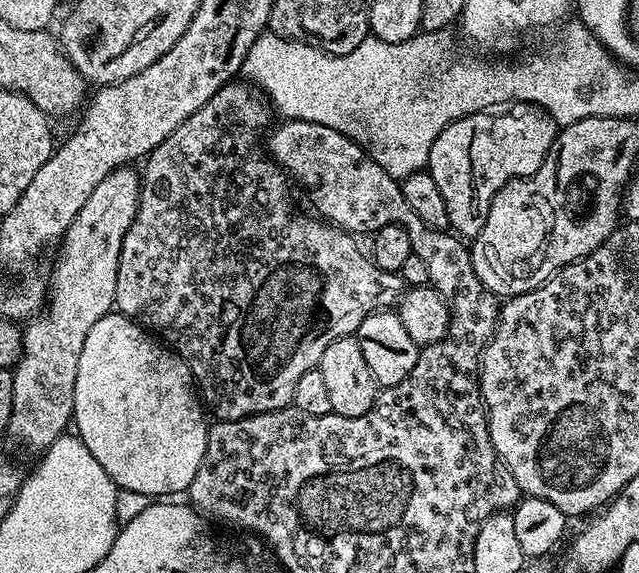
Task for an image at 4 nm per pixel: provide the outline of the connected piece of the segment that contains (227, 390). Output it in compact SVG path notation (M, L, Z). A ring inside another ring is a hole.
M231 82L216 90L216 94L212 94L212 98L208 98L208 102L204 102L196 114L172 130L172 134L168 134L168 138L164 138L164 142L160 142L160 146L156 146L145 157L146 173L143 171L140 176L142 193L138 199L136 218L128 234L124 234L114 299L117 311L141 324L189 364L190 372L197 378L196 388L201 399L211 413L215 412L218 420L239 420L245 416L255 416L258 412L277 412L279 408L287 407L293 401L297 380L308 374L308 370L317 368L324 350L328 350L336 338L355 335L364 318L379 310L389 309L404 291L404 281L399 273L380 270L367 249L365 252L351 233L313 215L297 216L290 212L291 181L282 165L264 151L263 141L262 144L258 141L258 108L268 104L267 97L253 83L238 83Z

